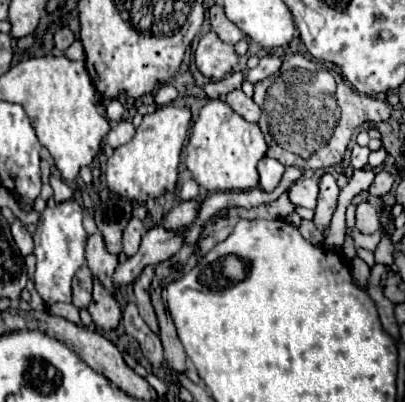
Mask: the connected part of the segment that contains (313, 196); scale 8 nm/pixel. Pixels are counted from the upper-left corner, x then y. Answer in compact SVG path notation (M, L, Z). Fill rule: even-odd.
M301 176L291 188L289 188L289 200L293 206L305 206L305 208L315 208L317 200L317 180L309 176Z

